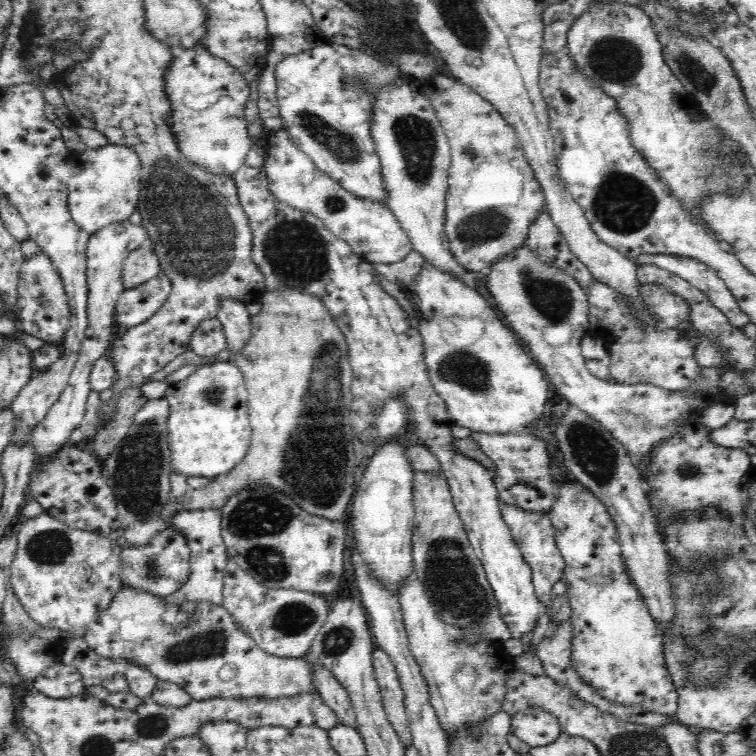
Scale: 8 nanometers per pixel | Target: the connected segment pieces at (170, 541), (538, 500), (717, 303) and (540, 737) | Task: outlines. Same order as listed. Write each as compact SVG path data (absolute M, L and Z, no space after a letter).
M169 525L162 532L157 532L142 548L140 545L121 548L122 583L132 589L164 598L186 585L191 571L190 558L191 551L186 537Z
M472 431L469 435L482 452L496 464L494 484L499 499L533 513L549 513L558 492L563 487L557 483L550 470L550 454L546 442L529 431L510 434L484 434Z
M656 253L637 256L633 261L638 266L655 264L680 276L694 288L700 289L710 302L728 317L732 326L743 328L745 324L748 324L749 316L739 307L727 284L712 267L700 260L689 256Z
M526 707L511 715L511 732L531 747L552 744L562 733L556 715L542 707Z

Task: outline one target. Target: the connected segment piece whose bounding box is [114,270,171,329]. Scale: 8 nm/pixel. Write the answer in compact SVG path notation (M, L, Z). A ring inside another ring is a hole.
M164 271L134 288L124 289L117 300L114 319L117 326L132 328L160 310L171 293L171 282Z

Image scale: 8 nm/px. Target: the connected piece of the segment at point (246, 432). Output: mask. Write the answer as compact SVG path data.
M232 361L203 365L184 380L169 385L165 397L170 403L167 425L171 470L186 477L212 479L240 464L252 436L248 395L242 371Z

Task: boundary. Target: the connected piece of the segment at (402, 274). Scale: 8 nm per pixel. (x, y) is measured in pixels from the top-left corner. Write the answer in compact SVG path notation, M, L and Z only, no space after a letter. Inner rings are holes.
M412 249L404 260L392 264L372 263L373 269L378 274L383 274L390 282L394 282L404 290L420 273L426 264L426 259L418 251Z

